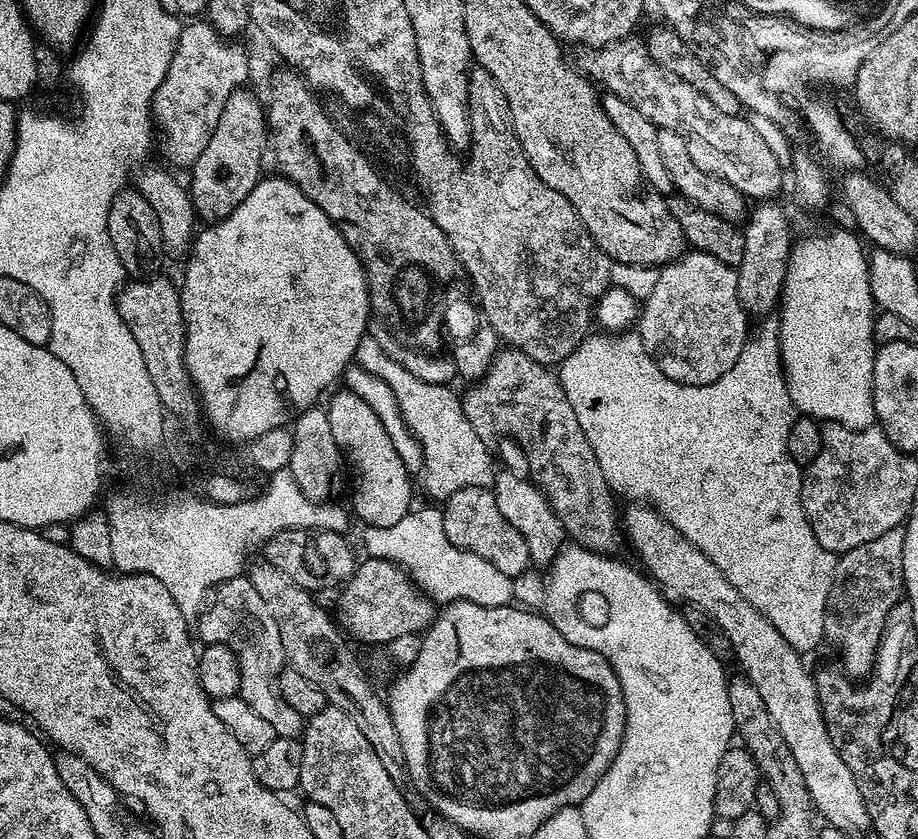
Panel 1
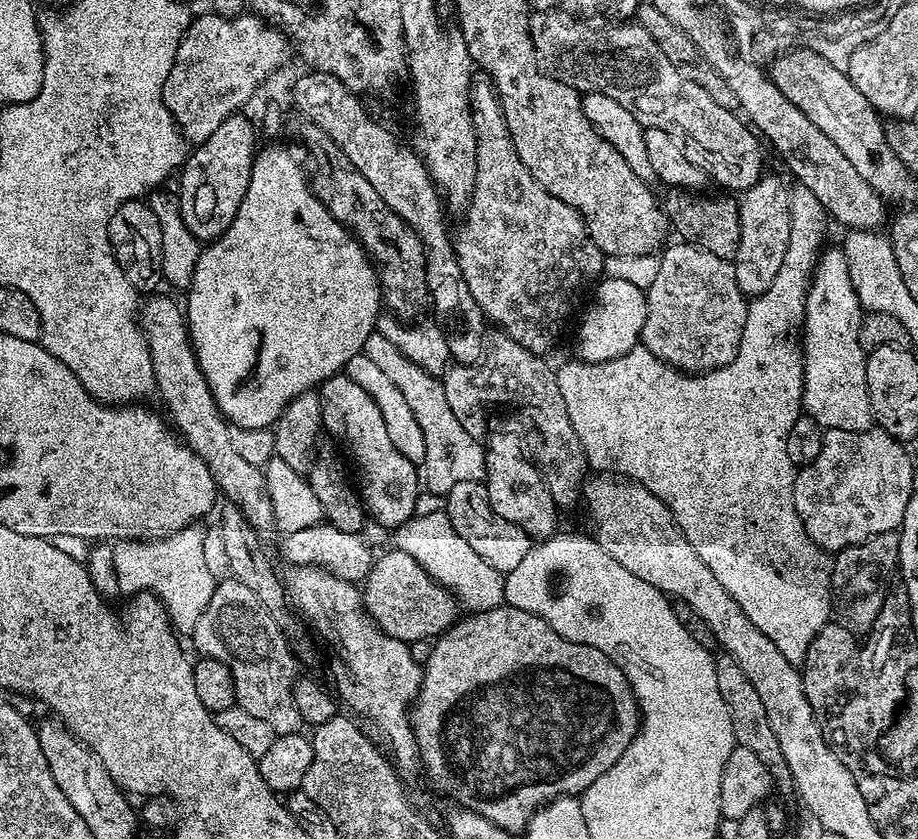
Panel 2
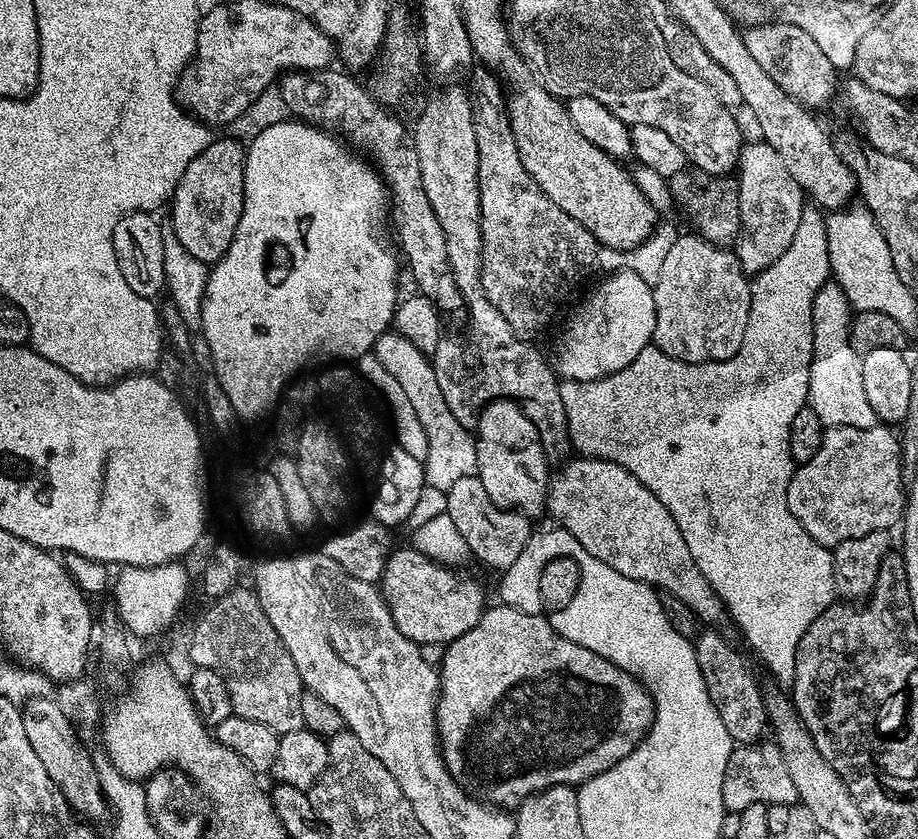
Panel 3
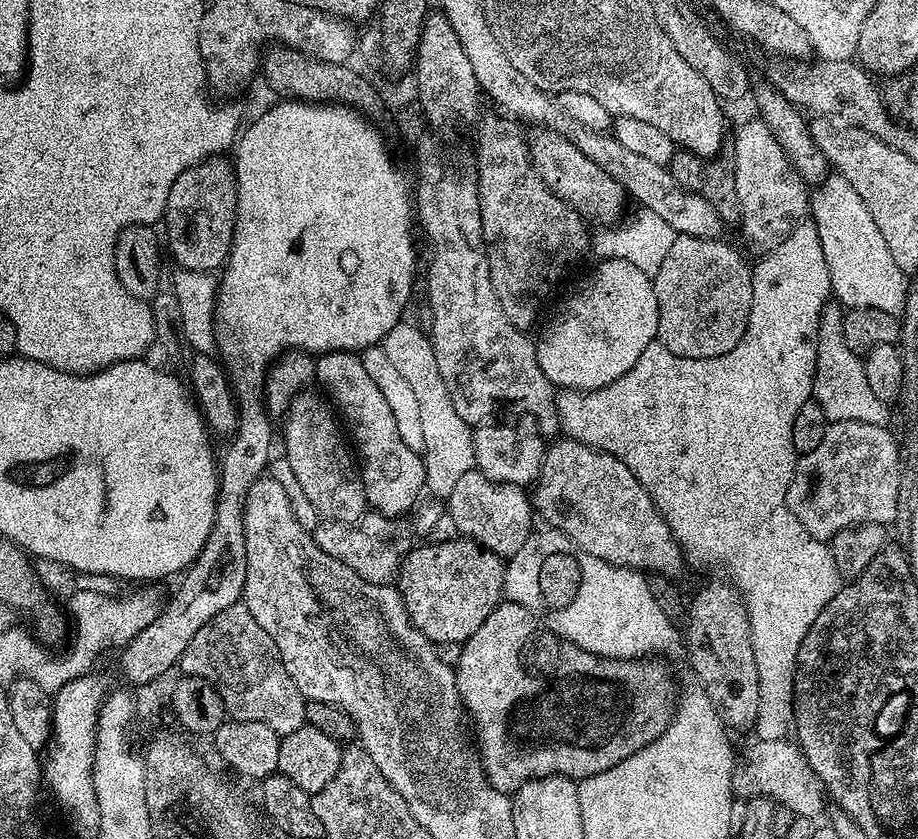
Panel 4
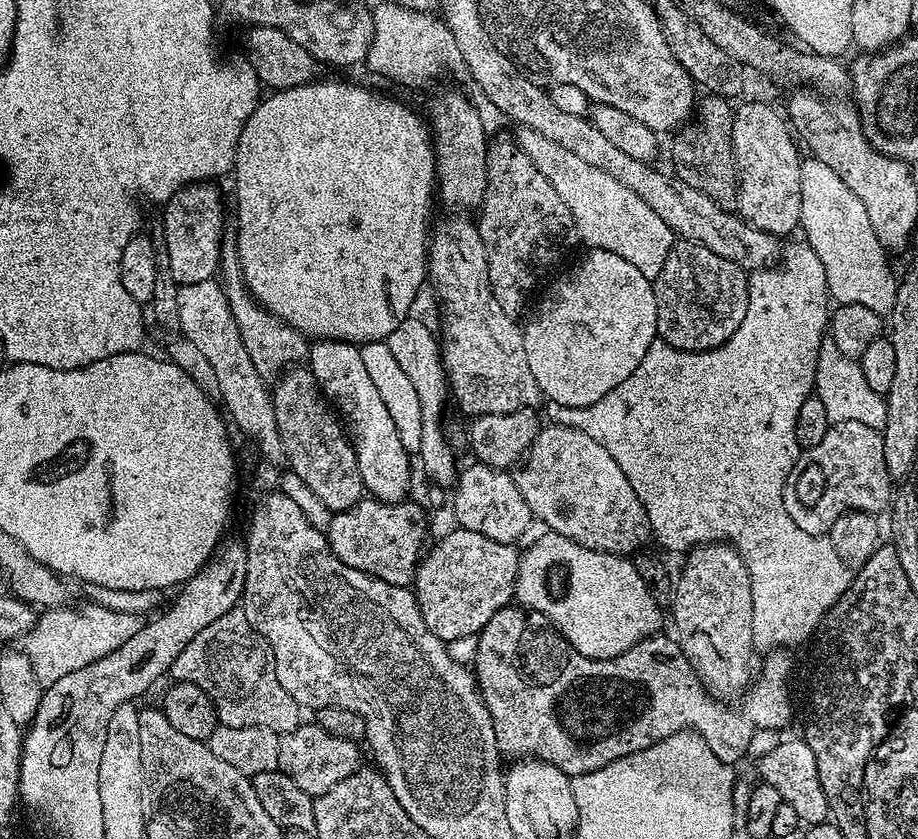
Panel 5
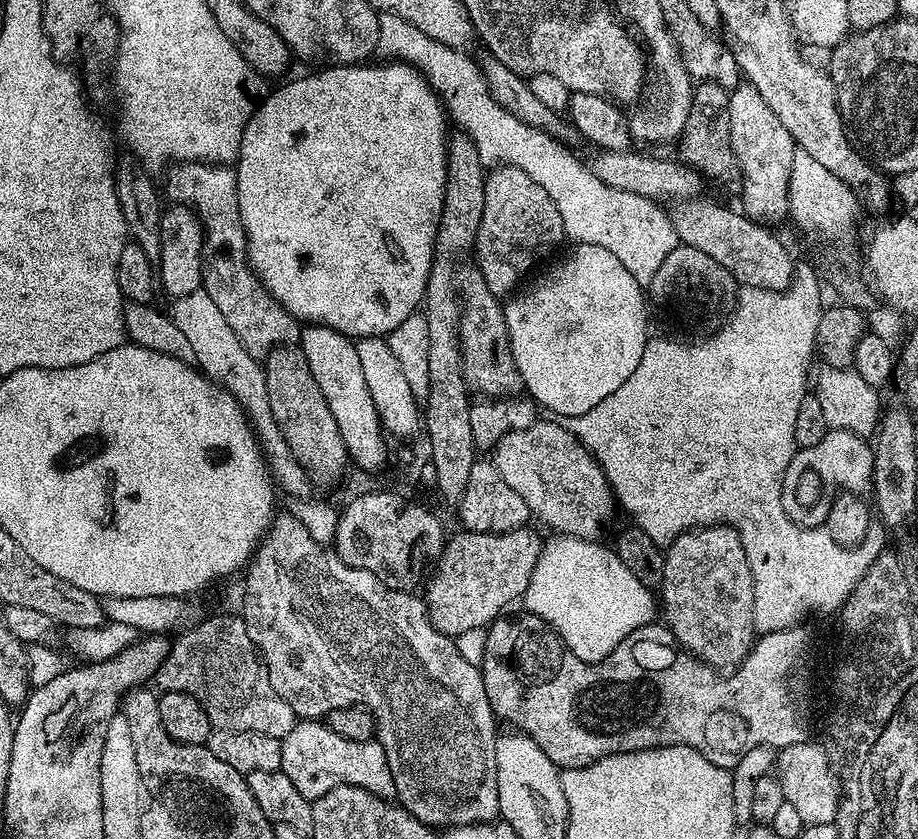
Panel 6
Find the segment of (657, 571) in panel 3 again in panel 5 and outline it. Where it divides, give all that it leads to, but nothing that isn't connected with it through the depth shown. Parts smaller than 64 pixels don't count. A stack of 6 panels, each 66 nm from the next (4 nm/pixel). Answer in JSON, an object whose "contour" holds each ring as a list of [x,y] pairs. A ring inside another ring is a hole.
{"contour":[[[555,422],[549,425],[541,427],[514,472],[518,490],[533,517],[539,523],[541,520],[547,531],[570,538],[578,546],[622,557],[639,553],[650,540],[646,510],[610,450],[582,430]]]}

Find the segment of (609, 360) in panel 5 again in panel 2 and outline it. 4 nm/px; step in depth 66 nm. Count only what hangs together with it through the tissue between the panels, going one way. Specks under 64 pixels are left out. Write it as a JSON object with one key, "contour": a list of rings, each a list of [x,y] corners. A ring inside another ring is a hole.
{"contour":[[[609,276],[595,285],[591,296],[592,305],[583,309],[585,312],[580,320],[580,333],[576,336],[579,359],[585,363],[613,360],[637,347],[648,313],[645,289],[634,286],[634,282]]]}

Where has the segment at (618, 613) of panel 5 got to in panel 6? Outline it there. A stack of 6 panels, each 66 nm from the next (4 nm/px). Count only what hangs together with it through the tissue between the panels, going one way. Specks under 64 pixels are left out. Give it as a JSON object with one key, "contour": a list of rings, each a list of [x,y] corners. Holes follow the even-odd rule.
{"contour":[[[559,534],[551,537],[553,540],[543,541],[540,557],[530,574],[530,582],[522,597],[523,607],[530,613],[533,608],[536,611],[532,615],[537,616],[544,612],[544,620],[553,628],[558,635],[564,639],[570,651],[576,648],[574,655],[582,658],[582,662],[593,664],[602,658],[606,658],[634,630],[653,623],[658,616],[658,600],[653,589],[648,588],[629,570],[622,558],[604,542],[594,540],[579,540],[573,536],[561,536]]]}

